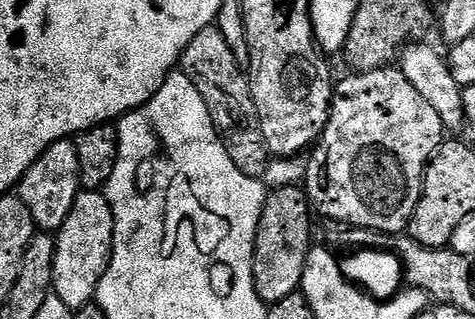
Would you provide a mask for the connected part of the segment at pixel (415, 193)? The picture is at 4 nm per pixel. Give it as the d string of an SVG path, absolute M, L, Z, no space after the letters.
M395 66L352 73L349 79L335 84L332 110L328 113L322 142L308 159L308 202L326 218L345 223L345 228L374 231L385 237L399 236L409 230L424 188L428 162L445 139L442 118Z

